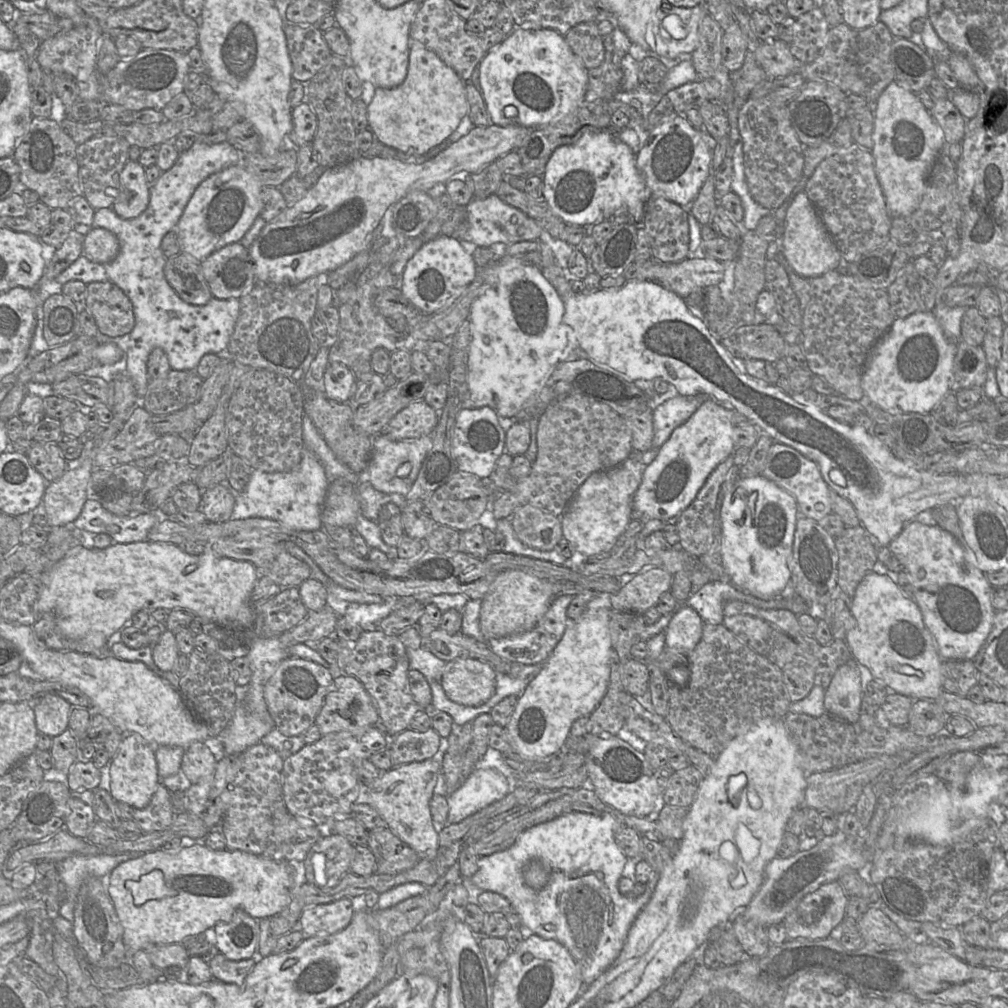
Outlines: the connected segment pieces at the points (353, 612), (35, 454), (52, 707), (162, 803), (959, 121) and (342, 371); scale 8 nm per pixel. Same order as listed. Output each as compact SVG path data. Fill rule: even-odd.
M385 598L377 604L362 604L349 602L344 607L344 618L352 625L361 627L364 631L378 628L378 623L390 614L397 606L398 598Z
M57 443L35 444L27 457L47 483L59 479L68 465Z
M48 693L32 703L38 732L54 738L68 729L71 705L56 693Z
M160 781L149 804L144 808L134 810L132 820L143 833L160 831L173 822L176 815L171 802L171 794Z
M947 98L936 99L929 111L933 120L941 127L947 143L961 143L966 129L966 119Z
M339 363L329 364L323 378L326 397L336 403L348 403L356 384L352 371Z

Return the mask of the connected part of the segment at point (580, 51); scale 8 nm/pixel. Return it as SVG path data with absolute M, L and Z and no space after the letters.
M580 23L571 28L564 38L587 69L597 68L602 64L605 50L598 23Z

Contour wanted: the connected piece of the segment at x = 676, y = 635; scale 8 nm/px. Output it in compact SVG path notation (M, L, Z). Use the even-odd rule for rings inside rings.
M682 604L673 613L664 633L666 647L670 650L687 651L701 640L704 621L698 612Z

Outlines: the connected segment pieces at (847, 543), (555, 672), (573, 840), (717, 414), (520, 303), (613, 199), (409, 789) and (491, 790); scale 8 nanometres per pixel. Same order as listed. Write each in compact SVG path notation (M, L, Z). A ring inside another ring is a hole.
M858 525L846 527L834 540L838 552L838 588L850 597L866 574L873 571L877 559L886 565L892 556L889 547L881 547L876 555L869 536L865 528Z
M606 596L592 598L584 613L576 620L569 620L566 630L545 662L540 673L520 694L517 705L505 726L512 752L527 761L545 760L564 747L570 736L570 728L575 720L590 715L605 695L611 674L612 662L618 659L613 649L609 630L609 616L612 611Z
M585 804L601 815L572 811L536 824L523 831L509 849L480 857L477 872L468 881L479 892L491 891L504 896L520 916L527 931L563 945L579 966L586 987L606 971L621 953L629 929L653 895L660 874L651 871L647 883L644 884L644 893L639 897L630 899L622 895L618 889L618 881L627 857L615 842L615 832L624 825L620 825L613 815L604 813L591 804ZM532 860L540 861L548 872L548 883L540 890L529 887L524 881L524 868Z
M706 397L697 410L683 424L675 428L669 439L657 450L657 456L645 467L642 481L633 498L633 509L646 519L675 521L695 499L712 471L735 450L734 427L729 421L729 409Z
M502 257L485 268L486 280L479 288L478 295L472 302L469 312L471 341L468 355L468 399L473 403L474 408L490 407L499 416L515 418L522 409L533 402L561 361L562 353L568 343L566 324L563 320L565 312L564 303L555 288L544 277L541 270L536 267L525 265L511 257Z
M586 132L581 138L569 145L558 147L551 155L542 176L542 197L554 215L564 222L582 227L609 220L618 209L627 209L635 224L641 224L646 211L650 191L645 179L636 166L636 155L632 149L617 137L617 132Z
M435 756L383 771L375 781L364 785L362 795L355 802L373 806L394 835L410 846L419 858L429 860L435 858L439 847L439 832L434 827L430 807L436 779L442 771L441 762Z
M476 767L447 797L449 806L447 824L464 820L502 799L510 791L511 783L501 772L488 767Z

